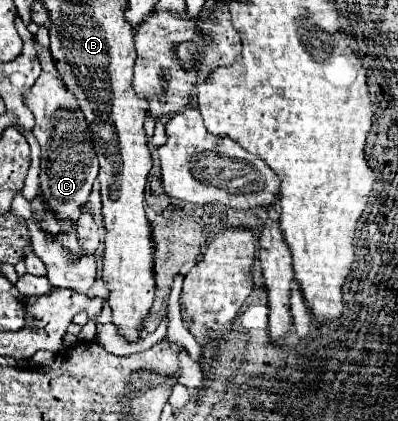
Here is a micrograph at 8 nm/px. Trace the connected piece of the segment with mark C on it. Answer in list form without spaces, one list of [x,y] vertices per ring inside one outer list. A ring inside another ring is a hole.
[[[42,73],[34,87],[26,91],[26,107],[34,113],[36,127],[32,135],[40,143],[40,187],[44,201],[62,219],[76,219],[80,215],[80,205],[88,201],[92,183],[98,177],[98,159],[90,139],[88,123],[60,77]]]

